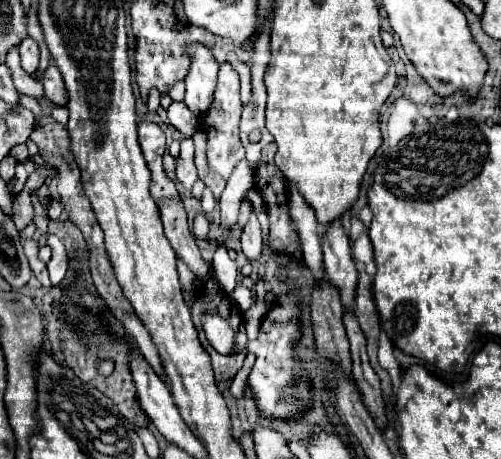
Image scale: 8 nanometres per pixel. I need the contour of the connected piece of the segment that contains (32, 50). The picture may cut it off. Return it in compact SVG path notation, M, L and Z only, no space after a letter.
M26 36L22 40L18 52L20 52L20 58L22 58L22 70L28 76L32 76L38 70L38 62L40 62L40 48L38 48L38 44L30 36Z

